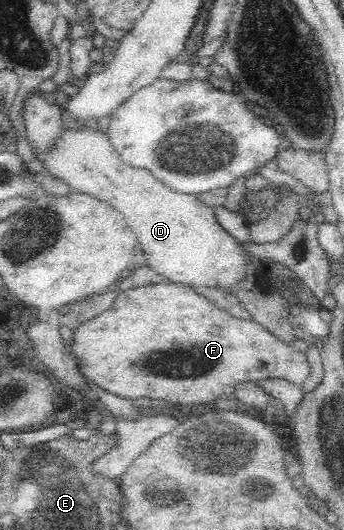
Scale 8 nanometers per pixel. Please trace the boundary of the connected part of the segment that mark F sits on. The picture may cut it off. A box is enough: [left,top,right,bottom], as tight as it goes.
[73,283,311,406]

